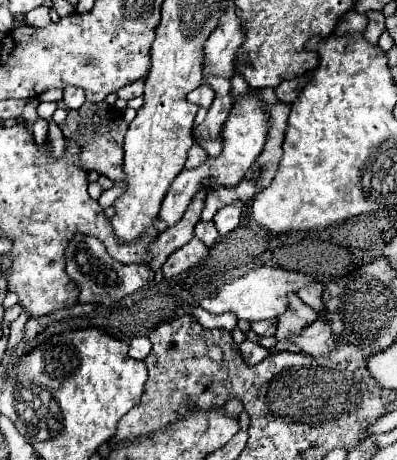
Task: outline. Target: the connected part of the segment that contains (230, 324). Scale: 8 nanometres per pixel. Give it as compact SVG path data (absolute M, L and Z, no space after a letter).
M196 308L194 310L194 318L202 326L206 326L206 328L226 328L228 332L232 332L236 328L236 324L238 324L238 318L232 312L226 312L226 314L210 314L204 308Z

